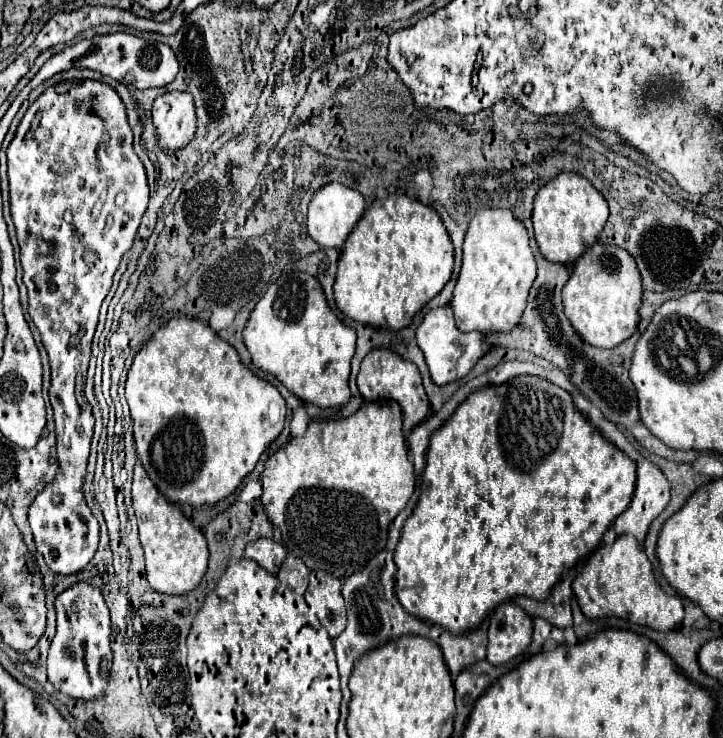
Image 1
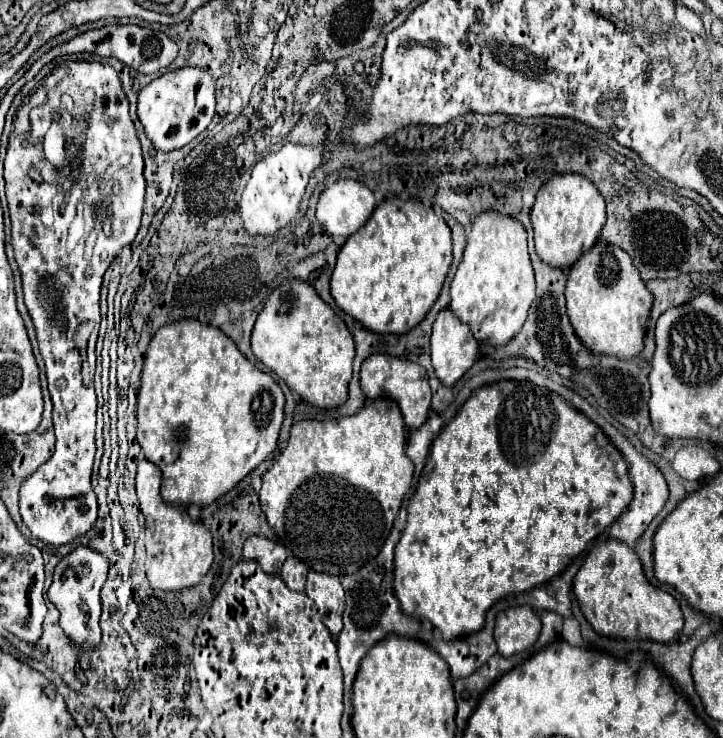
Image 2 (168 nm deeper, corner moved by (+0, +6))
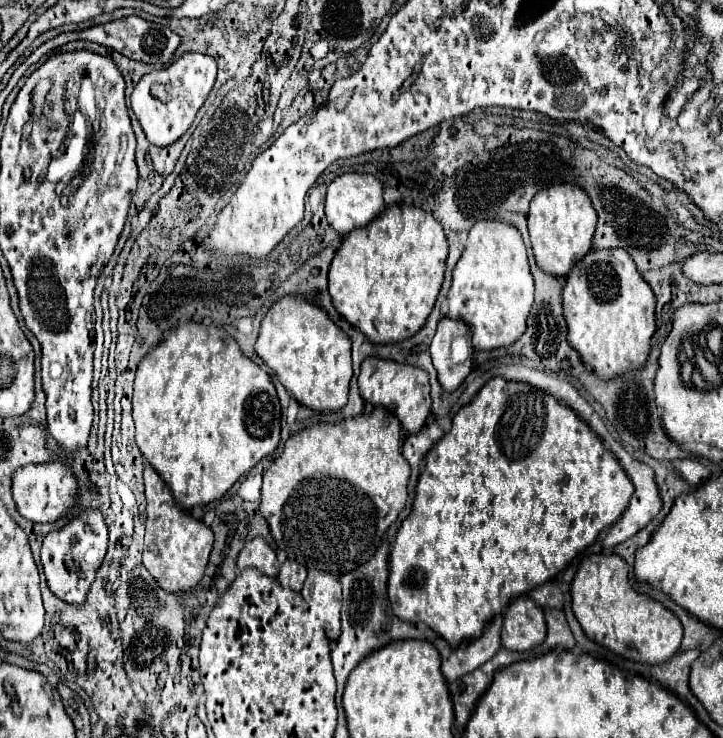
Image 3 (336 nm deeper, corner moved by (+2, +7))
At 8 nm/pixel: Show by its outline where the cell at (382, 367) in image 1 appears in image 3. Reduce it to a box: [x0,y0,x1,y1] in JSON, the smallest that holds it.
[358,357,432,433]

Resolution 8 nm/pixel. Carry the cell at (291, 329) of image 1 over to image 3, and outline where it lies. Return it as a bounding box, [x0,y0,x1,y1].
[256,297,350,411]

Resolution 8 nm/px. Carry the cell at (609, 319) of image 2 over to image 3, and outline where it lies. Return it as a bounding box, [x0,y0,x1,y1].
[562,249,656,381]

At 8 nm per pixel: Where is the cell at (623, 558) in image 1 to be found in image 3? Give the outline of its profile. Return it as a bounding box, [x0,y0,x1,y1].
[572,555,682,665]

